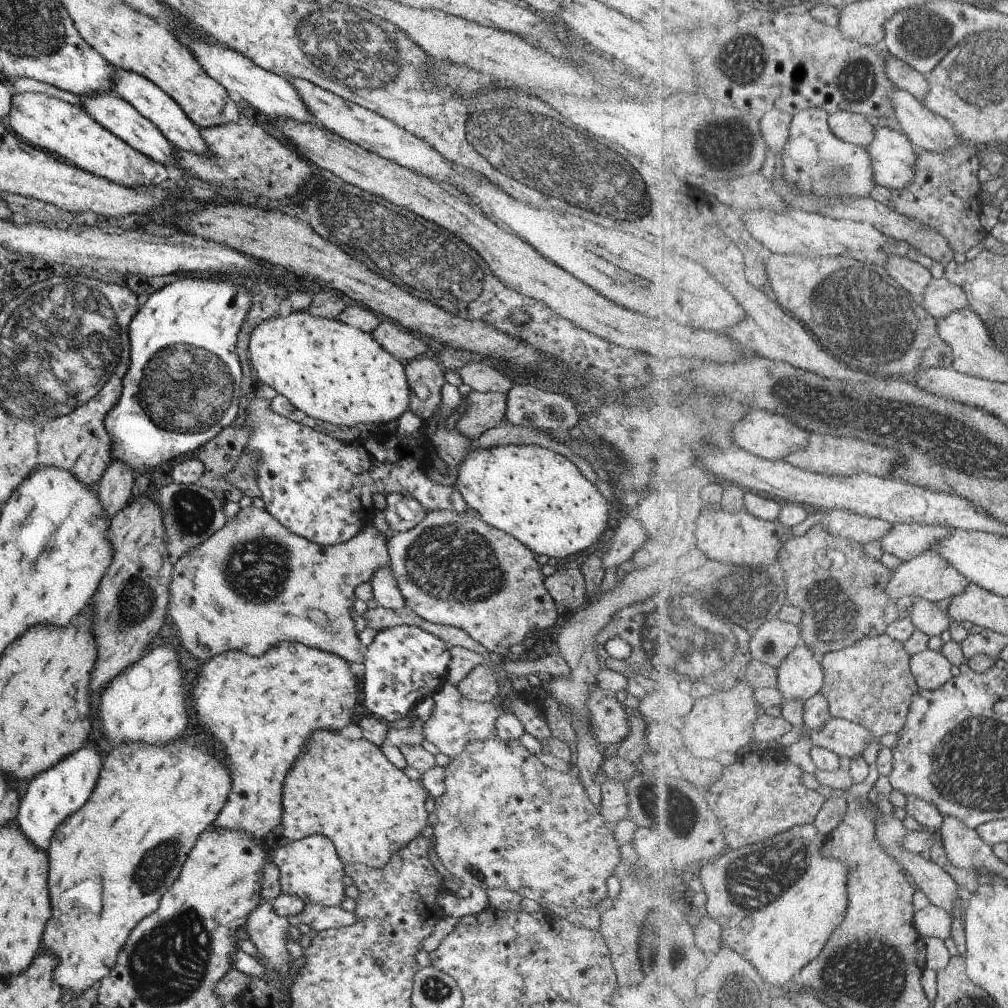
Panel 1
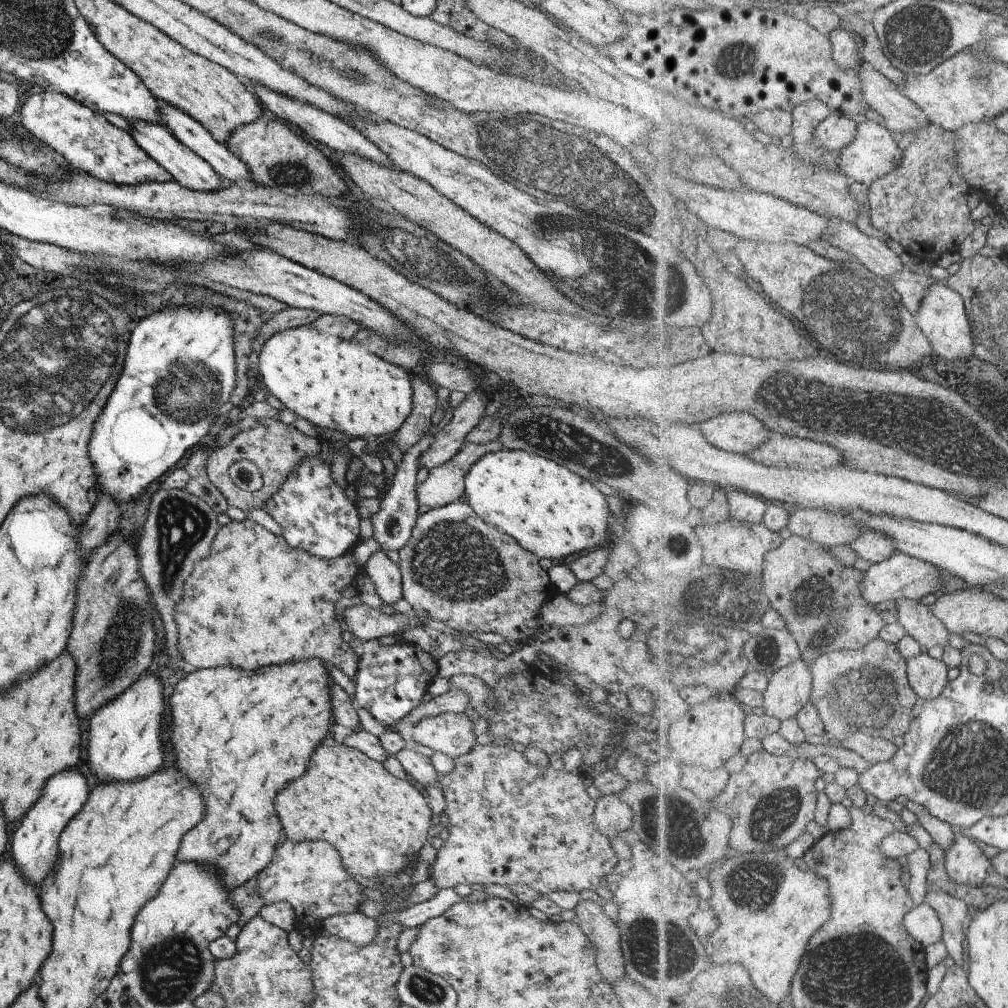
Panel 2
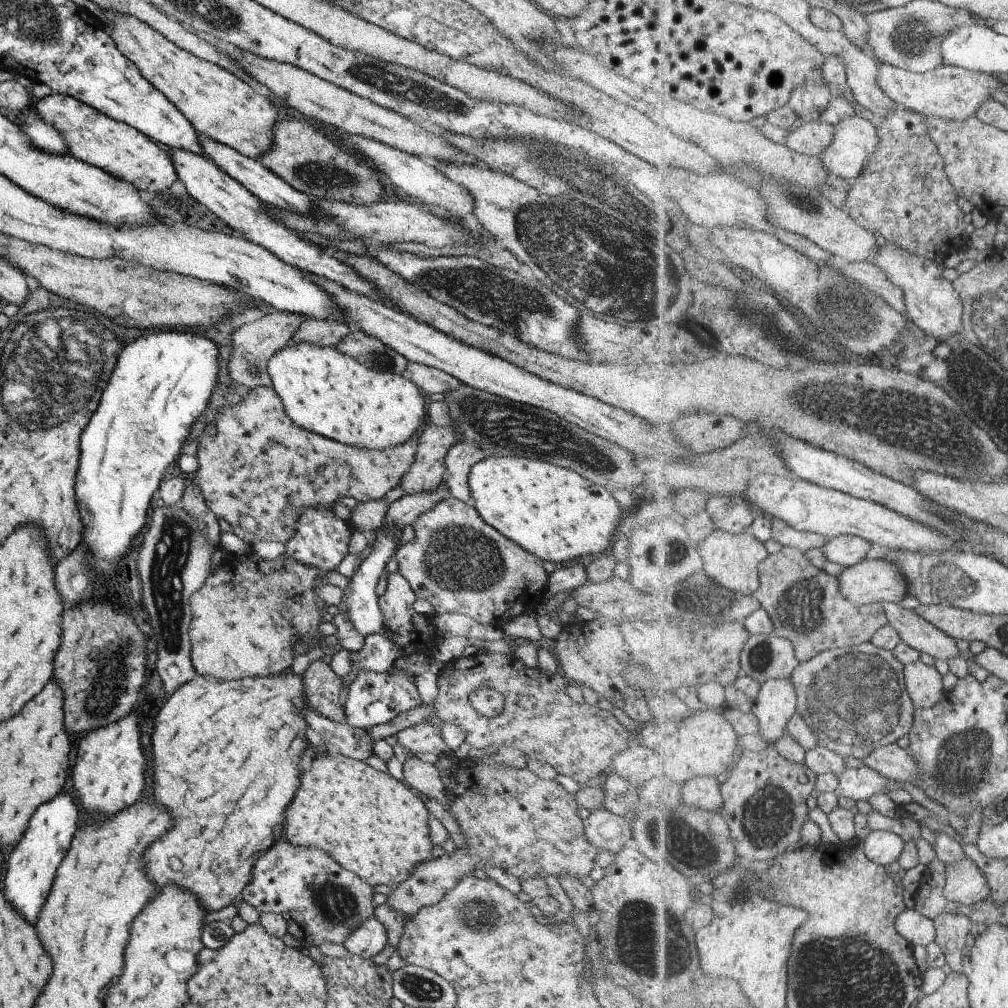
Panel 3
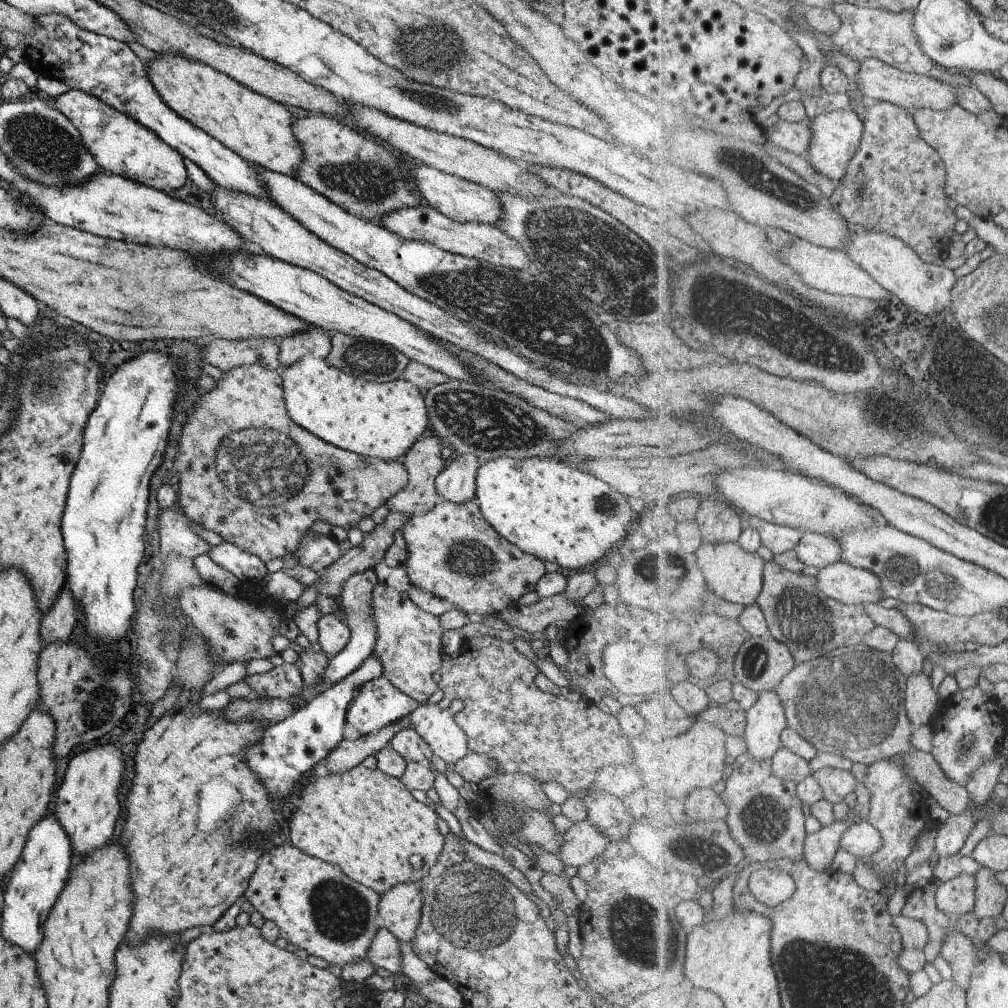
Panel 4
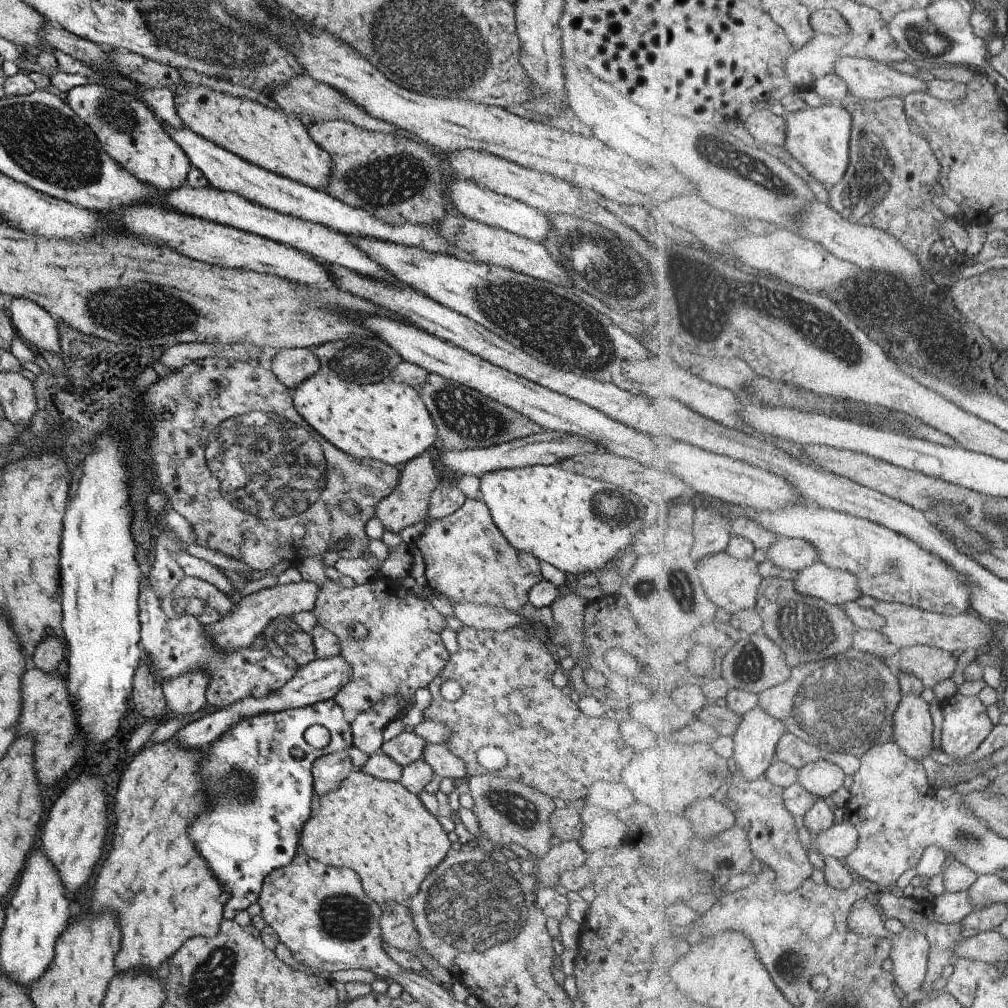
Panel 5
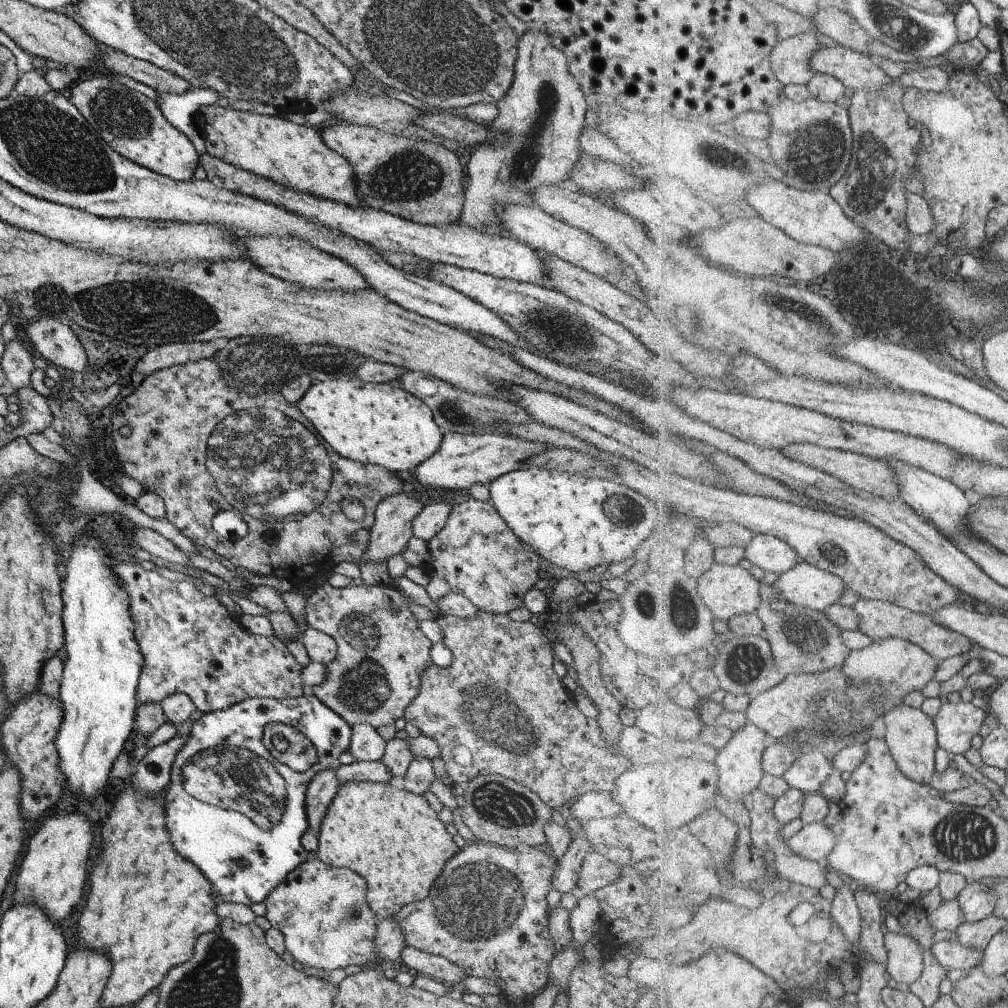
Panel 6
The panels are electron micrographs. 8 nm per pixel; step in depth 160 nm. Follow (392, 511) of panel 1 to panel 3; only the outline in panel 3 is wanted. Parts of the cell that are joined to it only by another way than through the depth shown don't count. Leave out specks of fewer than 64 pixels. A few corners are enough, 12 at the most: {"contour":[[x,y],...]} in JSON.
{"contour":[[393,524],[373,532],[367,558],[342,590],[351,626],[383,631],[375,587],[406,539]]}

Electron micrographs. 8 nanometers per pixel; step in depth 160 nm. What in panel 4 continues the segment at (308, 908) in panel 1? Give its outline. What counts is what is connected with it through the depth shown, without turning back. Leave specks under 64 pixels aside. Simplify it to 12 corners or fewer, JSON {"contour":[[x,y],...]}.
{"contour":[[384,927],[365,956],[373,966],[401,974],[402,945]]}

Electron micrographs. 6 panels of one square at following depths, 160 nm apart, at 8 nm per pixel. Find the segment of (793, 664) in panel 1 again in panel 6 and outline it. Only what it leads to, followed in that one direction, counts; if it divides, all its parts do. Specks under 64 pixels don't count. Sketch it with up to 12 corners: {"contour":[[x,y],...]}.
{"contour":[[756,724],[733,733],[719,788],[740,802],[764,780],[772,738]]}

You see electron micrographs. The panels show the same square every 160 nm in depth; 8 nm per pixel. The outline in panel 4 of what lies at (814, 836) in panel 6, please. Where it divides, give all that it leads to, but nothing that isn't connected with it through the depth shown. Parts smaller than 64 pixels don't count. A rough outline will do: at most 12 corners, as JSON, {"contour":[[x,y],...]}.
{"contour":[[854,820],[841,849],[873,857],[883,846],[880,830]]}

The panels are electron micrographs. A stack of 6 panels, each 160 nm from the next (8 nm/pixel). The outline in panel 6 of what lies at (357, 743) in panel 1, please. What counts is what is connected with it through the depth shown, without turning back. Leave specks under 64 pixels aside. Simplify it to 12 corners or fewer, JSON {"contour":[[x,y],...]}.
{"contour":[[345,781],[316,857],[390,920],[459,849],[421,795]]}

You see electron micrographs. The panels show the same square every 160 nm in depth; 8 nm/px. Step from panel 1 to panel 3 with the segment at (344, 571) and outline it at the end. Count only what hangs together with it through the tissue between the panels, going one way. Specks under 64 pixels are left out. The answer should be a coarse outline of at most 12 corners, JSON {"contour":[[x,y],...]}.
{"contour":[[224,554],[189,598],[196,675],[277,675],[328,632],[324,574]]}

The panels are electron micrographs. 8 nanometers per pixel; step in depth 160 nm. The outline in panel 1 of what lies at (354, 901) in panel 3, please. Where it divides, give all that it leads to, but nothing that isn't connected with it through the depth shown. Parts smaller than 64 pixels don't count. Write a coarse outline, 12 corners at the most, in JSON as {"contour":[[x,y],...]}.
{"contour":[[325,836],[279,846],[278,893],[339,907],[343,864]]}

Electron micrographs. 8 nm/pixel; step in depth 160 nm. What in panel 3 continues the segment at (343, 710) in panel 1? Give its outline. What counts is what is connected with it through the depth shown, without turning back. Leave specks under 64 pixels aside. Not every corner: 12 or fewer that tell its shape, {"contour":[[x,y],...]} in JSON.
{"contour":[[302,676],[179,686],[151,786],[155,886],[232,905],[309,746]]}

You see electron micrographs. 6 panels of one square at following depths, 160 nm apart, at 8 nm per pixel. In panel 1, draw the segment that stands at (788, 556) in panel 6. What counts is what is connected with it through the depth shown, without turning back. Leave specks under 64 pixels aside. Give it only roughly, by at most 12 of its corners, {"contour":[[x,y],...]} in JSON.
{"contour":[[897,524],[881,548],[902,561],[930,551],[953,529]]}

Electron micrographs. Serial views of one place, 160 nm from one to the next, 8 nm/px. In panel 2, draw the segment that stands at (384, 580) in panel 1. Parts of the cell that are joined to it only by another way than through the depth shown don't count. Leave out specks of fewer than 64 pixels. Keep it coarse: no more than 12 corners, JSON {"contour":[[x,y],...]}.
{"contour":[[383,551],[361,573],[391,605],[402,598],[400,571]]}

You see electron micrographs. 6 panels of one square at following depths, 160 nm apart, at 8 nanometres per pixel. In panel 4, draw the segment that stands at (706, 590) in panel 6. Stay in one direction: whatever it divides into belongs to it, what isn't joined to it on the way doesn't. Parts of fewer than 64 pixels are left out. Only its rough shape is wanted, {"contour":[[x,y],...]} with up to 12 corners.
{"contour":[[703,544],[699,566],[725,601],[756,605],[765,560],[733,544]]}

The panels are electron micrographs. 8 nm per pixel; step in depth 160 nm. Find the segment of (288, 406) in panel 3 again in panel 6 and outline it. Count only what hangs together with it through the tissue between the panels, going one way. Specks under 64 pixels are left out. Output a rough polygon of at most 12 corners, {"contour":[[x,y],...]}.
{"contour":[[357,378],[295,406],[340,457],[412,471],[439,446],[427,405]]}

